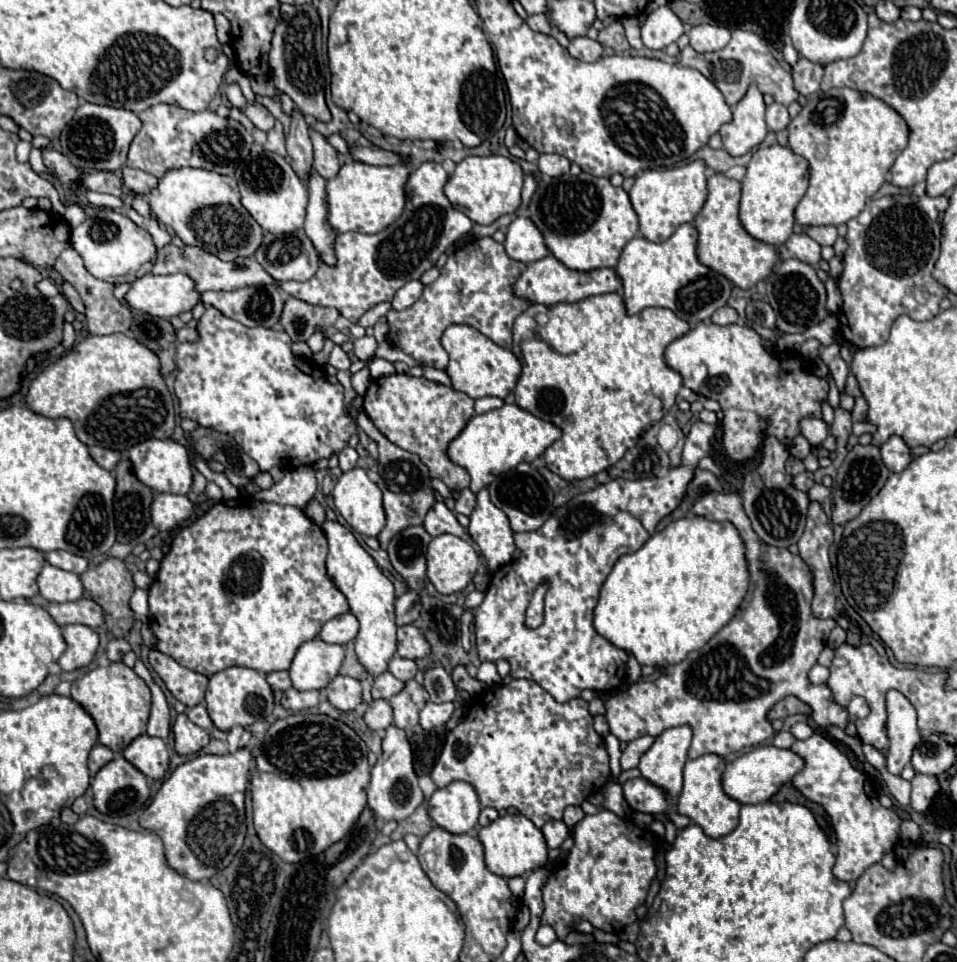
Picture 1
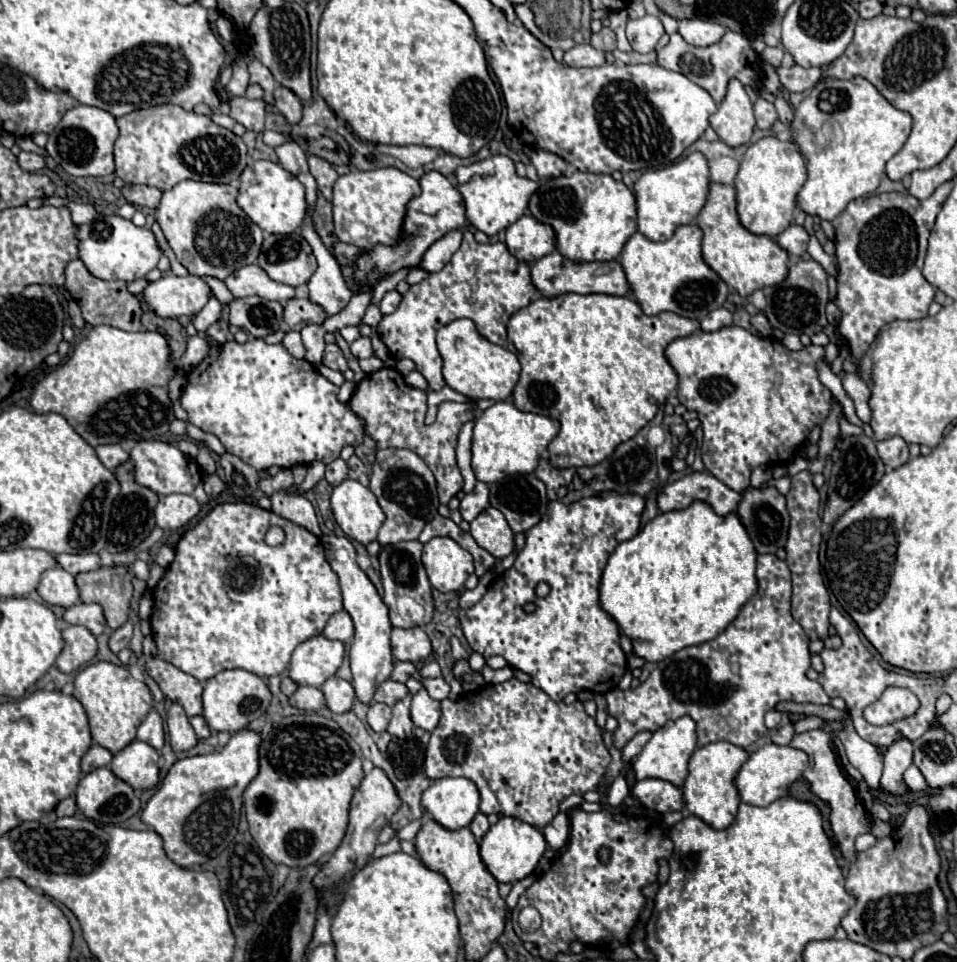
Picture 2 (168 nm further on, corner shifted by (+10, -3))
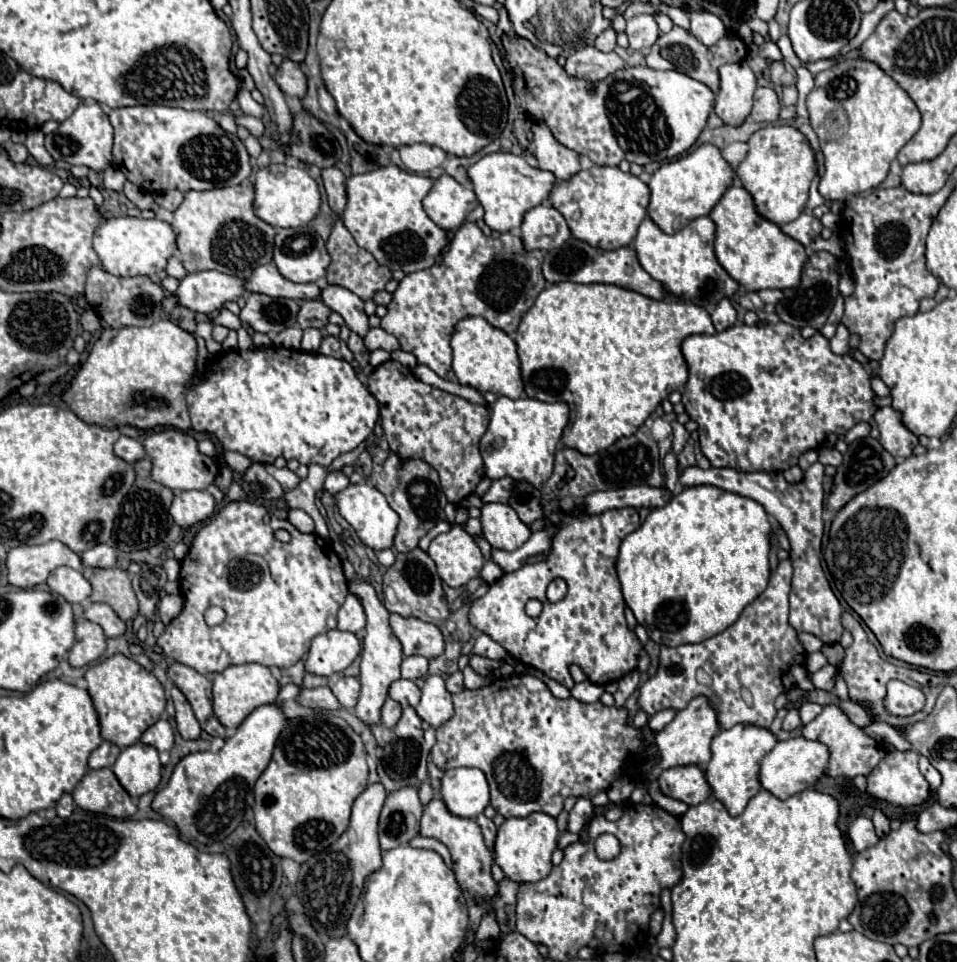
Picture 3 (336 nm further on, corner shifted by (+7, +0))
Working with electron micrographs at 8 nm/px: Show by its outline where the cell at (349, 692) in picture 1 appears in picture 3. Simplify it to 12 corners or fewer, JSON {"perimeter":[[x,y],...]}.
{"perimeter":[[339,677],[331,685],[333,695],[353,709],[361,683],[357,677]]}

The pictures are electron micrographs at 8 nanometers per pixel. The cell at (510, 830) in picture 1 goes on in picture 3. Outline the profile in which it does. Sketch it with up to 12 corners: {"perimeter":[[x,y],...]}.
{"perimeter":[[555,817],[507,819],[495,863],[517,883],[545,879],[559,831]]}

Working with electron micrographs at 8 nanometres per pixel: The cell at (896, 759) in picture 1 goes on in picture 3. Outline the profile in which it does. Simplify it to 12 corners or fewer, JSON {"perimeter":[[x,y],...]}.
{"perimeter":[[889,751],[867,793],[895,807],[921,805],[931,787],[917,751]]}

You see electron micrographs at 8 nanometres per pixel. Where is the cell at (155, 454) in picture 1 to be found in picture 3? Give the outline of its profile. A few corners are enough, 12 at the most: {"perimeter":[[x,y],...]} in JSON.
{"perimeter":[[179,429],[145,437],[153,481],[207,489],[215,459]]}

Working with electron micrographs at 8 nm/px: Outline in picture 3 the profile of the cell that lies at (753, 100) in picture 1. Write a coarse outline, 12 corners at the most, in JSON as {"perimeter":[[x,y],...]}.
{"perimeter":[[747,61],[719,67],[713,109],[727,125],[751,113],[757,77]]}

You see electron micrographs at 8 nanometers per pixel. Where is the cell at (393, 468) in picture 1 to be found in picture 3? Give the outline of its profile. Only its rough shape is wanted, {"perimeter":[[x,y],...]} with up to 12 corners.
{"perimeter":[[389,453],[375,487],[399,515],[397,551],[445,519],[437,471]]}

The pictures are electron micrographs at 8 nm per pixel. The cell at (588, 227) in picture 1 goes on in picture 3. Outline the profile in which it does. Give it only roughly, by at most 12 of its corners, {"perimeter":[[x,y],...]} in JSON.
{"perimeter":[[593,165],[559,181],[549,201],[573,237],[631,245],[649,187]]}

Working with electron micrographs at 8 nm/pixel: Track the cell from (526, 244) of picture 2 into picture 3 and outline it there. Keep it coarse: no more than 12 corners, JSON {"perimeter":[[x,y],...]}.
{"perimeter":[[537,205],[521,225],[525,249],[549,251],[571,237],[555,207]]}

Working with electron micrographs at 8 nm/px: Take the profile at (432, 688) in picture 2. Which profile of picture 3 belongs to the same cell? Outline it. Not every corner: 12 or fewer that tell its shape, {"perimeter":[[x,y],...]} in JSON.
{"perimeter":[[453,673],[445,683],[449,693],[459,693],[463,687],[463,673]]}

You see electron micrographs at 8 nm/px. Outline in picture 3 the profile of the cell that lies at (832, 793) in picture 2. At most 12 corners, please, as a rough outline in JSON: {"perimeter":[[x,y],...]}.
{"perimeter":[[825,705],[803,727],[831,749],[827,775],[869,775],[881,743]]}

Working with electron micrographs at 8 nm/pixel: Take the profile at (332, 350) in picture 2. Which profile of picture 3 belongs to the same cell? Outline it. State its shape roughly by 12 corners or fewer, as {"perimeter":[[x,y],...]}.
{"perimeter":[[323,337],[319,353],[353,361],[353,353],[341,339]]}

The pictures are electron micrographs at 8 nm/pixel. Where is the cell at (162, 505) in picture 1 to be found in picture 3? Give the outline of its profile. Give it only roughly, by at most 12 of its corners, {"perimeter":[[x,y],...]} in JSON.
{"perimeter":[[179,491],[169,513],[191,527],[215,513],[207,491]]}

